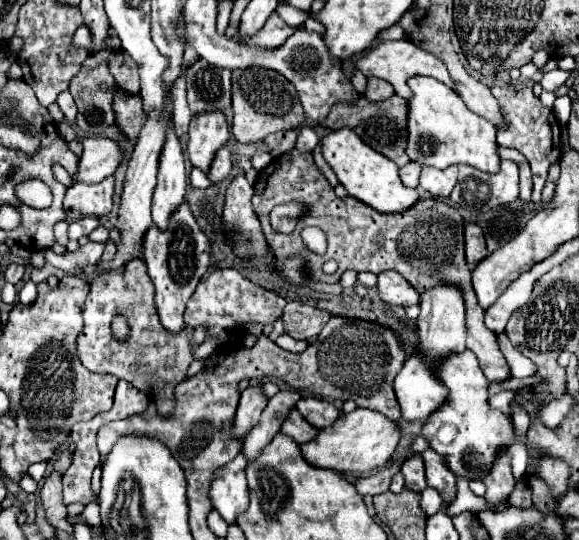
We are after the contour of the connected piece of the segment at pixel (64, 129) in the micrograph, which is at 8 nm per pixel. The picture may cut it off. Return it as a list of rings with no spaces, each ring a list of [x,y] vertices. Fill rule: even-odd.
[[[67,120],[57,124],[57,130],[63,140],[79,140],[83,144],[79,170],[77,170],[77,176],[73,178],[75,182],[87,182],[87,184],[101,182],[103,178],[113,176],[125,158],[121,146],[115,140],[77,136]]]

